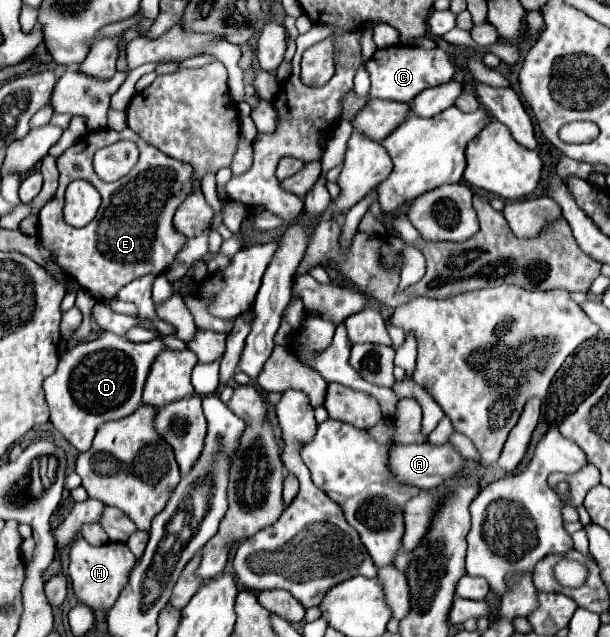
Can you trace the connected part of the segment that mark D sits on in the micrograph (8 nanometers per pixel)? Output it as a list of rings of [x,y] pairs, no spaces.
[[[111,332],[101,334],[97,340],[75,344],[59,360],[57,372],[43,382],[47,406],[51,410],[51,424],[79,452],[87,452],[101,424],[125,418],[141,404],[141,394],[151,364],[163,350],[167,350],[167,346],[159,338],[153,342],[135,344]]]

